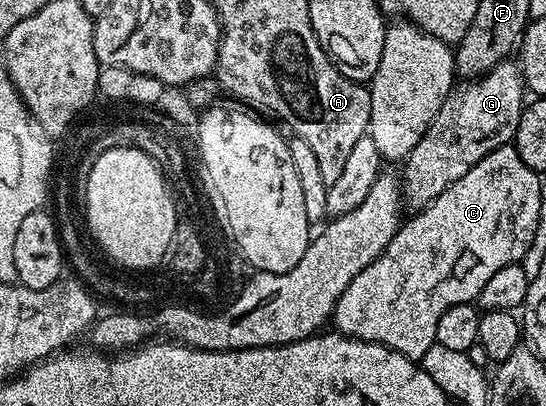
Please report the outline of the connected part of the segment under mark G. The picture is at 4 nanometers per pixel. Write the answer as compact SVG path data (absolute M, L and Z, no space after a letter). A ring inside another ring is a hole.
M515 61L498 63L480 78L464 80L446 96L434 124L409 152L402 169L402 202L409 211L425 210L454 180L462 180L478 160L516 137L518 120L526 105L526 87Z

